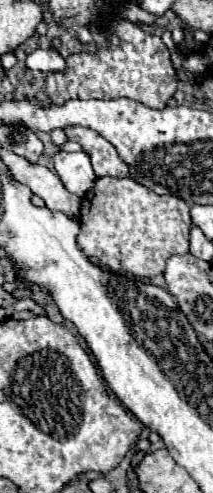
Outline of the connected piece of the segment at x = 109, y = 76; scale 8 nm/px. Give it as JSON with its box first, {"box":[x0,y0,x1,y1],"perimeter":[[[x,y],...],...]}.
{"box":[44,18,178,108],"perimeter":[[[116,18],[106,28],[106,42],[98,52],[72,54],[66,58],[62,72],[48,74],[44,82],[44,94],[52,104],[64,104],[70,98],[132,98],[148,108],[166,108],[166,102],[178,88],[176,70],[170,60],[170,50],[158,34],[142,30],[130,20]]]}

